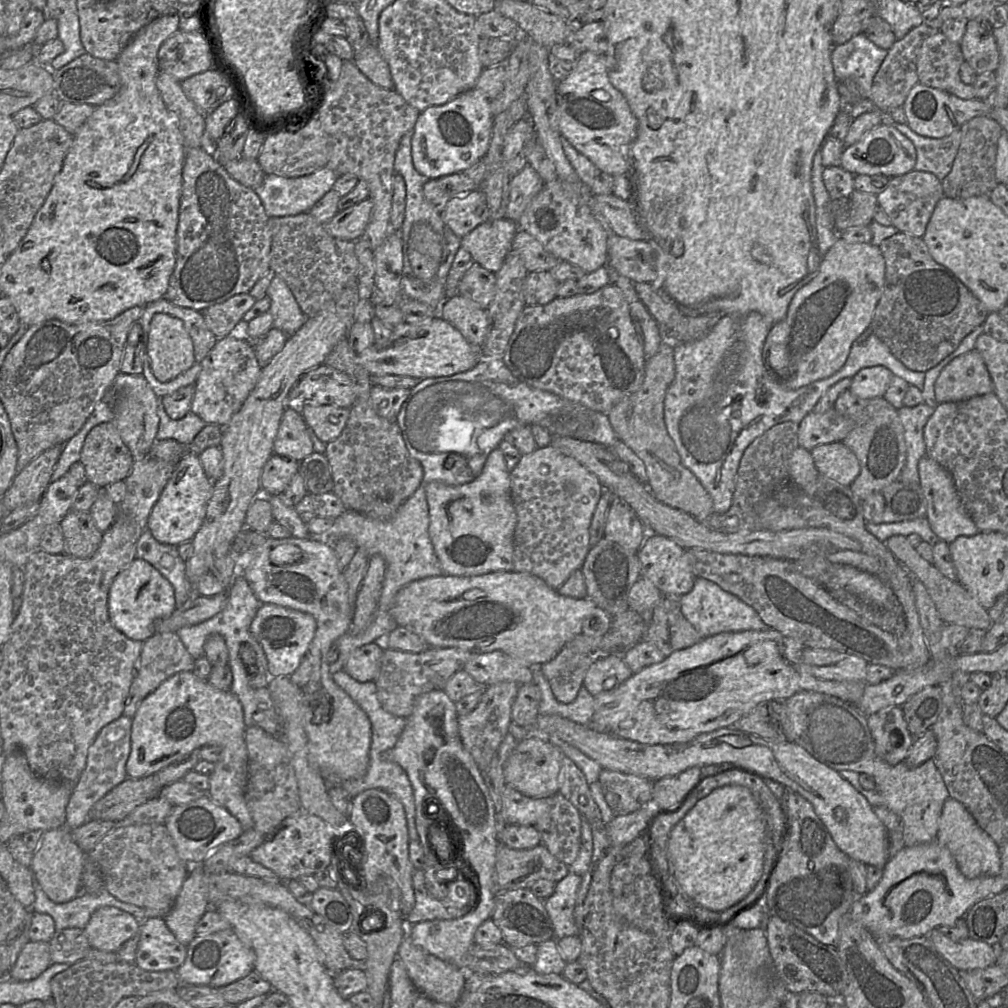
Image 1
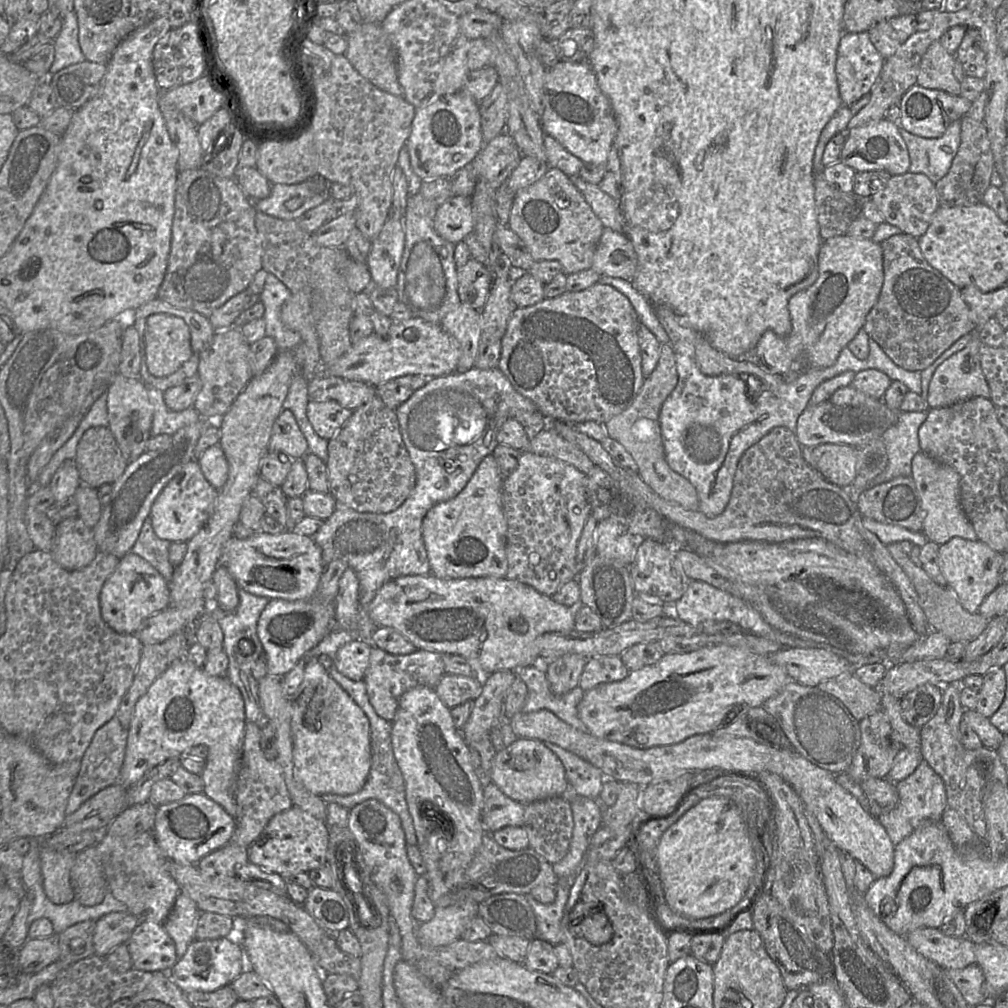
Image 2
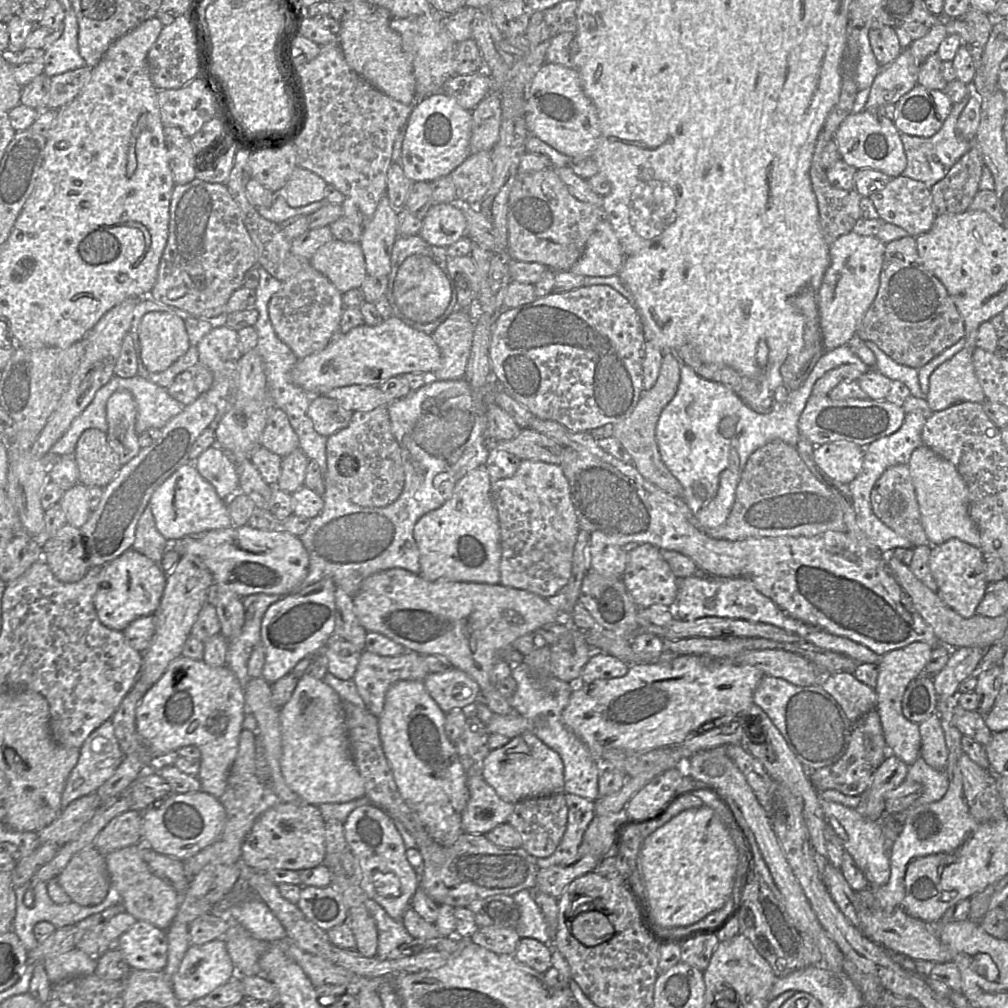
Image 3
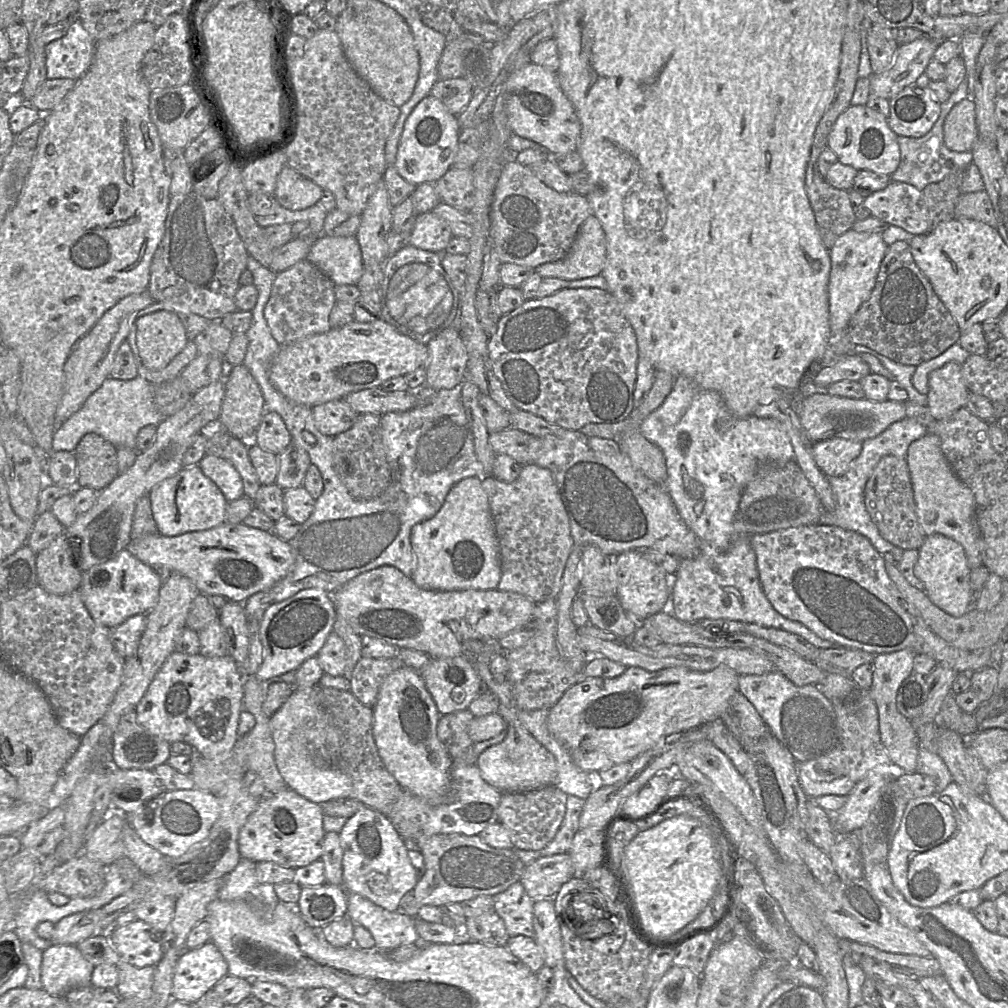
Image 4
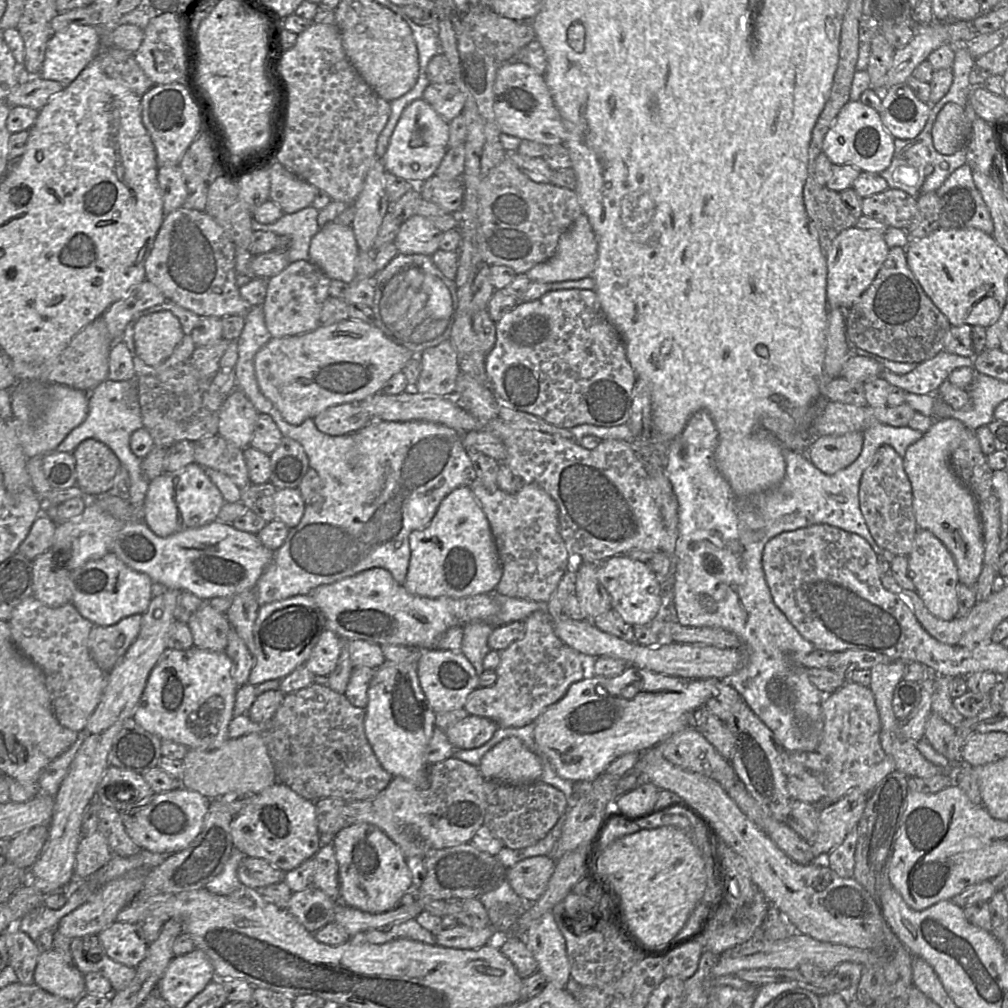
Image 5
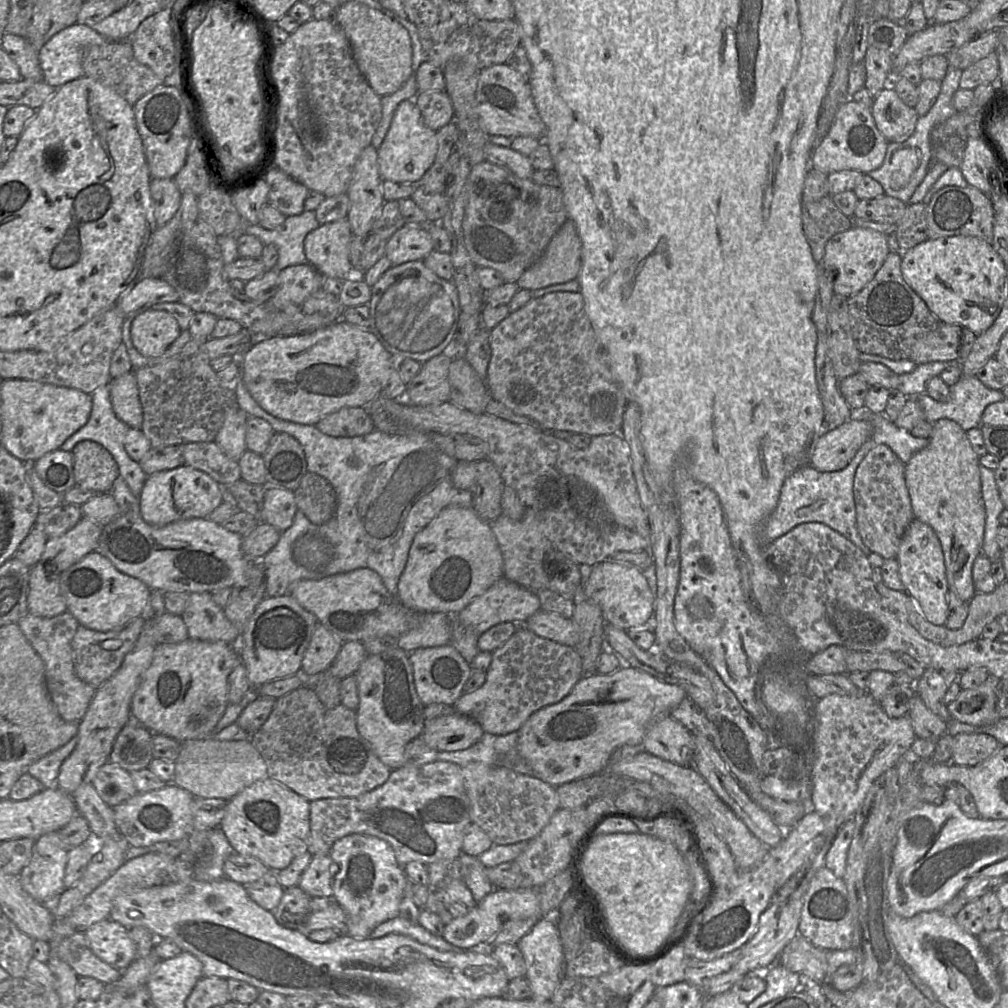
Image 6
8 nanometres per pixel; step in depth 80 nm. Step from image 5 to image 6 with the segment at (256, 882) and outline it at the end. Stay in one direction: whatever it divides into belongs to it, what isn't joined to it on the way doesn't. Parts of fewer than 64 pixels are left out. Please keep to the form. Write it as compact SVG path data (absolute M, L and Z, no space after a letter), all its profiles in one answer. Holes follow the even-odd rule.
M233 853L226 858L223 872L225 878L245 885L262 878L270 869L256 858Z

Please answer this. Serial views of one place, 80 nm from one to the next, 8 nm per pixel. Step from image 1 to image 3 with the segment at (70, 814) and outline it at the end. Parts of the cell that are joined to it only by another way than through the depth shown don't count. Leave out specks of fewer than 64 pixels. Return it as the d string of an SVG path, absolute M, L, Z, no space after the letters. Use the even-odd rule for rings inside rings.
M108 720L94 730L81 746L78 762L71 771L62 794L63 808L79 798L96 793L99 787L113 776L123 757L124 754L115 736L113 723Z

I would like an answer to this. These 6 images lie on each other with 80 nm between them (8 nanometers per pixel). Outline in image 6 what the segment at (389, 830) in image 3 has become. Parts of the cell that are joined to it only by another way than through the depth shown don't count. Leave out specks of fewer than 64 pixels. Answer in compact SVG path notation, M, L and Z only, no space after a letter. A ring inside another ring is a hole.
M348 835L334 843L330 857L336 867L333 896L346 912L347 935L356 939L369 938L378 925L399 916L407 876L387 842L374 836Z

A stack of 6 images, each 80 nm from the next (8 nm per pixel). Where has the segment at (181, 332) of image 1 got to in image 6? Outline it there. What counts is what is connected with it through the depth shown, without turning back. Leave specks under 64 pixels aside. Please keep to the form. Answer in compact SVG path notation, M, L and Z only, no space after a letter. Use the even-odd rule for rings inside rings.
M147 310L130 326L133 346L145 357L157 357L180 335L177 320L165 310Z

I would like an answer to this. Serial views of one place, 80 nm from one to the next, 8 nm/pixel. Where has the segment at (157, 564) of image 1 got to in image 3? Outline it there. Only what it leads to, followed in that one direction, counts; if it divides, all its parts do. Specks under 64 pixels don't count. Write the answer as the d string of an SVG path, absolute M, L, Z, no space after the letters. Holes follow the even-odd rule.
M149 506L140 516L136 527L134 551L146 556L153 562L160 564L167 551L167 540L159 533Z

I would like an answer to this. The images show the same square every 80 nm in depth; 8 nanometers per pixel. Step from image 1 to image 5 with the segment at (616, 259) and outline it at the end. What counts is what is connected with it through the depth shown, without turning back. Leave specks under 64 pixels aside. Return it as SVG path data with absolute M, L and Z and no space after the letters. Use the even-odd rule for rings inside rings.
M581 214L559 238L556 250L548 260L535 265L525 275L531 282L554 283L590 277L598 257L598 244L585 214Z

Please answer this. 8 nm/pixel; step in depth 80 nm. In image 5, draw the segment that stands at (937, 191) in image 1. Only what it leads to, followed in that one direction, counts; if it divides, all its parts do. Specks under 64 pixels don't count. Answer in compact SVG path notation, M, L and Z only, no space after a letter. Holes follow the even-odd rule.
M888 188L862 199L862 214L888 227L907 231L917 212L917 197L903 190Z

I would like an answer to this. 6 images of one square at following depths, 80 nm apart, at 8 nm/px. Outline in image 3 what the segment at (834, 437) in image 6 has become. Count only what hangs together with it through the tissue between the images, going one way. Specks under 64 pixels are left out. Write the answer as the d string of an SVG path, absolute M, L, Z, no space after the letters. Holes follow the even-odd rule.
M832 441L815 445L813 458L829 478L849 484L862 468L864 448L850 441Z

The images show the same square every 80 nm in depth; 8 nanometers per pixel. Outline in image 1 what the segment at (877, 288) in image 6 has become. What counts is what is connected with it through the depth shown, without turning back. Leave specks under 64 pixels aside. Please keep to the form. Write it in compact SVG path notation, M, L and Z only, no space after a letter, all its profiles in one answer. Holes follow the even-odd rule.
M899 232L879 247L885 260L885 285L870 328L904 366L926 372L950 355L989 313L949 269L932 258L922 237Z

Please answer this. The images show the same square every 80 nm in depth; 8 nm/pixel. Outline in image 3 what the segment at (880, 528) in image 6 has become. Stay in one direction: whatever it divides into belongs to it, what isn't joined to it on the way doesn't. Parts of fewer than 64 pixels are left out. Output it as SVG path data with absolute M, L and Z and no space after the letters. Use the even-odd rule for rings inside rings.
M908 464L890 466L882 473L871 490L870 505L878 519L898 535L909 540L913 546L929 544L921 523L919 505Z

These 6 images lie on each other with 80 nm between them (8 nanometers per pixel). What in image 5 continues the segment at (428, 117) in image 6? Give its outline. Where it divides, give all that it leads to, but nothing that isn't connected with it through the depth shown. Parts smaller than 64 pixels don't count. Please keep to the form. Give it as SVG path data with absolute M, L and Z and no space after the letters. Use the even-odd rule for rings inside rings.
M431 83L424 90L422 99L447 123L461 114L465 96L453 83Z

